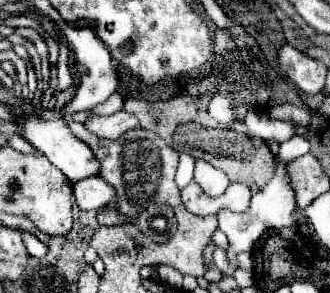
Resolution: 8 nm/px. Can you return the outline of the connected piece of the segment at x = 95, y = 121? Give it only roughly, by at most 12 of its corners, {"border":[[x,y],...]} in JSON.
{"border":[[124,110],[94,116],[86,128],[100,138],[118,138],[138,126]]}

